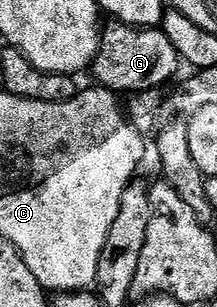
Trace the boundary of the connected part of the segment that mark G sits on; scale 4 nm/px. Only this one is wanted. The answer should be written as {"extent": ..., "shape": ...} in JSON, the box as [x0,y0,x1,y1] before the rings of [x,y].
{"extent":[90,19,182,95],"shape":[[[112,19],[103,26],[100,52],[90,66],[90,73],[96,76],[97,86],[111,89],[117,95],[131,95],[164,87],[179,69],[182,69],[180,56],[174,43],[166,39],[163,28],[137,29],[135,25]]]}

